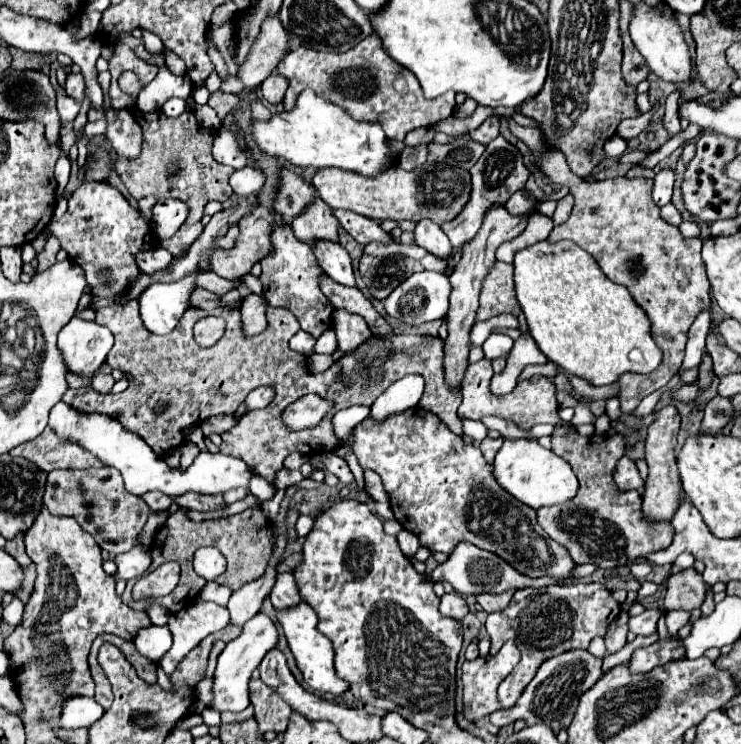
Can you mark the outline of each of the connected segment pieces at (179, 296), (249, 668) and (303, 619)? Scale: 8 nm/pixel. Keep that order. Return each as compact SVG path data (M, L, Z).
M232 227L222 239L218 239L218 241L216 241L216 243L214 243L214 245L200 257L198 267L196 267L190 275L186 275L184 279L180 279L180 281L176 281L176 283L154 283L154 285L148 285L148 287L144 289L144 293L138 297L138 305L140 305L142 323L144 323L144 327L146 327L150 333L166 335L166 333L170 333L170 331L178 325L182 313L184 313L186 309L194 307L194 305L192 305L192 293L198 289L198 285L196 285L196 277L198 277L200 273L208 273L208 271L212 271L212 269L210 269L212 253L214 253L216 249L232 249L232 247L236 245L236 237L238 237L238 227Z
M258 613L254 619L250 619L244 625L242 633L230 643L226 643L224 651L220 653L216 677L214 677L214 709L216 711L242 711L250 705L248 681L252 677L252 671L260 665L262 657L276 645L278 645L278 629L274 621L264 613Z
M300 603L296 607L290 607L290 609L284 609L284 611L278 611L278 621L280 625L284 627L284 633L286 633L286 639L288 639L288 645L296 657L296 663L304 675L304 681L316 689L316 691L322 691L322 693L332 693L332 695L342 695L344 691L350 689L350 683L348 681L342 681L338 675L336 675L336 669L334 669L334 649L332 649L332 641L318 633L318 617L316 617L316 611L308 605L308 603Z

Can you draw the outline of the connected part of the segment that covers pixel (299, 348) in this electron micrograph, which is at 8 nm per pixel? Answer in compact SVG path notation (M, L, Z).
M298 331L298 333L290 339L290 349L296 351L296 353L302 353L302 355L310 355L314 343L316 343L314 337L306 335L304 331Z

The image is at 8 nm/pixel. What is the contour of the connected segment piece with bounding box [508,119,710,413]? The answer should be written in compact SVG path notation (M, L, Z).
M512 119L508 123L510 131L532 149L542 171L554 181L566 181L576 199L570 219L556 225L548 241L574 241L596 259L610 281L626 285L636 303L646 311L654 341L664 351L664 359L656 371L648 375L626 373L620 377L620 407L622 413L630 413L646 395L662 389L678 373L684 359L688 329L700 311L710 309L710 283L700 257L700 237L684 239L678 227L660 217L660 207L652 201L652 179L616 177L588 183L568 171L566 159L556 153L556 149L544 149L542 133L536 127L520 127Z

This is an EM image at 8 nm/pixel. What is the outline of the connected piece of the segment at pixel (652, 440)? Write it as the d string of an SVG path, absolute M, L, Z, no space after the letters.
M668 405L662 411L656 413L656 421L648 427L648 437L646 437L646 463L648 463L648 481L646 481L646 493L644 493L644 517L648 521L666 521L672 519L676 509L678 509L678 497L680 497L680 477L678 477L678 467L674 461L674 447L676 447L676 437L680 431L680 413L676 407Z

